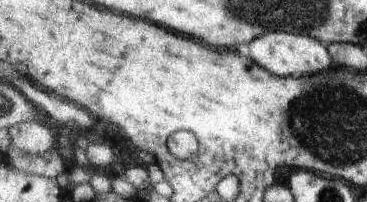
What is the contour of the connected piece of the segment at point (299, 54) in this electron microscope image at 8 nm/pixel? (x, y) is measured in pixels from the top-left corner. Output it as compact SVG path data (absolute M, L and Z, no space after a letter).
M270 32L256 38L249 44L251 59L264 66L275 76L288 78L290 76L315 75L334 66L334 60L326 48L326 44L318 42L312 36L296 36L288 32Z

